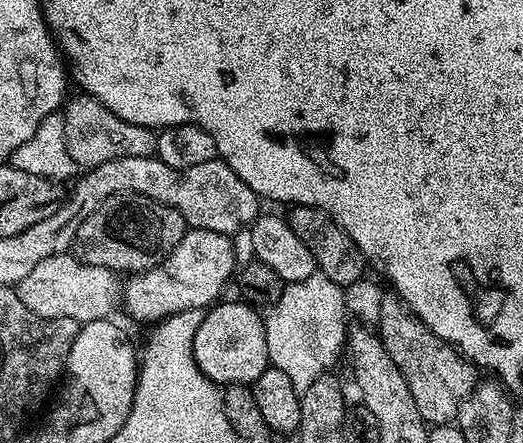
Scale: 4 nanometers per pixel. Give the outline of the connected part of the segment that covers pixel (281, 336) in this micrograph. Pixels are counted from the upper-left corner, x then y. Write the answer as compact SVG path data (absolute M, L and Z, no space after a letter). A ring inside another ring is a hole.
M315 274L304 278L295 284L286 284L282 290L282 297L269 309L270 317L265 317L266 345L268 358L273 367L283 371L288 376L295 391L299 394L308 390L318 376L323 375L338 360L338 355L343 355L344 345L348 340L348 313L346 310L346 293L336 282L327 276Z

